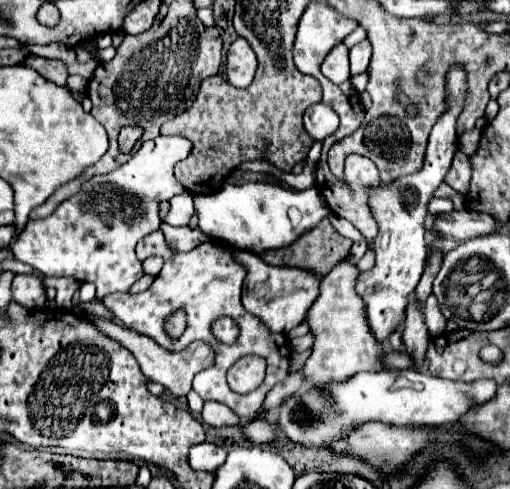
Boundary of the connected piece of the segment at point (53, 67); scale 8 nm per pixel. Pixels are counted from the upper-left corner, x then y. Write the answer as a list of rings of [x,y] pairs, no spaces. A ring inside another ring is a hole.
[[[31,53],[25,59],[27,61],[23,61],[21,65],[27,65],[27,67],[39,71],[45,79],[49,79],[49,81],[53,81],[57,85],[65,85],[65,79],[67,79],[69,73],[67,73],[67,69],[65,69],[65,65],[61,61],[57,61],[57,59],[45,59],[45,57],[35,57]]]

